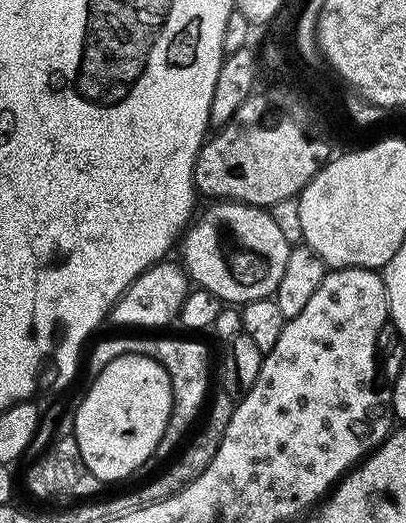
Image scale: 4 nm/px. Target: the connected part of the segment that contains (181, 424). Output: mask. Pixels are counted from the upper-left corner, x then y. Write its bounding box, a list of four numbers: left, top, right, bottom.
[92,337,212,476]

